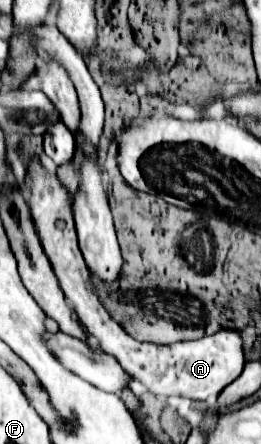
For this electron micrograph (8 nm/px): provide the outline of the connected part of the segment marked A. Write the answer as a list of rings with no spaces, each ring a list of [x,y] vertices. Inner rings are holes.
[[[34,161],[28,169],[26,183],[32,189],[30,207],[34,223],[40,229],[40,241],[42,247],[52,263],[52,269],[60,281],[60,287],[70,303],[70,307],[76,311],[80,323],[86,327],[90,335],[94,335],[102,347],[104,353],[110,353],[122,369],[130,375],[130,379],[142,383],[156,395],[164,397],[188,397],[196,401],[212,401],[218,397],[218,393],[230,385],[244,369],[244,351],[242,351],[242,339],[234,331],[220,331],[210,337],[202,337],[200,341],[184,341],[174,345],[152,345],[152,343],[140,343],[132,339],[104,309],[104,305],[98,301],[98,295],[94,293],[94,287],[90,283],[90,271],[84,263],[84,257],[78,249],[72,209],[66,199],[66,189],[60,185],[58,177],[48,173],[38,161]]]

